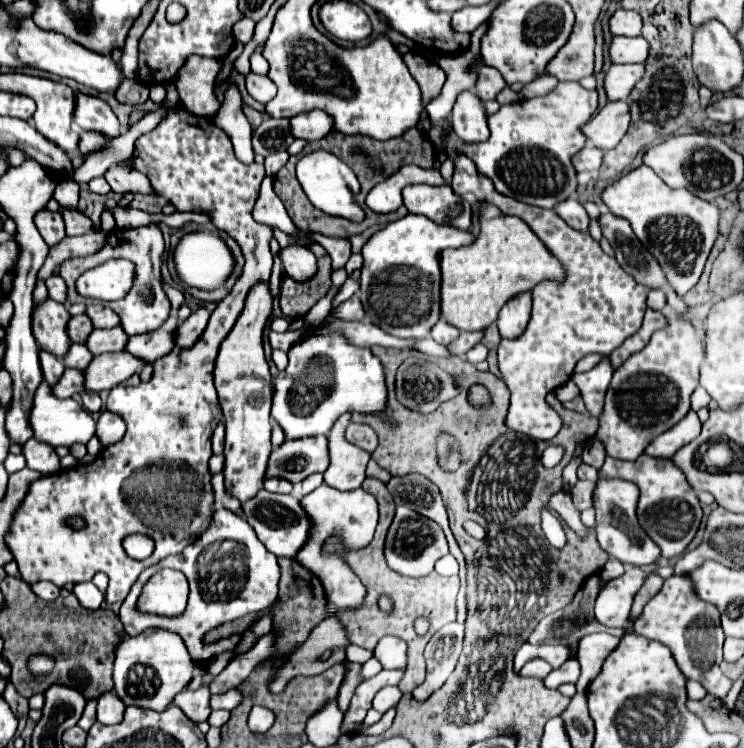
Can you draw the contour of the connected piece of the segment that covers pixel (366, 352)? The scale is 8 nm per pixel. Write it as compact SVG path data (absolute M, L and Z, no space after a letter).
M343 332L307 336L289 350L289 364L273 376L271 416L289 440L327 434L345 412L387 418L387 388L383 366L369 348L355 346Z

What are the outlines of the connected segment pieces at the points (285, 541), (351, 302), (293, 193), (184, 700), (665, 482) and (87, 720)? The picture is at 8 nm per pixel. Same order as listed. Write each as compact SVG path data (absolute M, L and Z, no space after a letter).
M261 488L261 492L257 492L255 498L247 500L241 506L241 514L245 516L245 520L251 524L251 528L255 530L257 538L263 542L263 546L273 552L275 556L285 556L285 558L295 558L295 554L305 546L305 542L309 540L309 528L311 522L305 516L301 504L297 498L293 496L281 496L281 494L273 494L265 488Z
M357 296L349 298L345 304L341 304L341 308L337 308L337 312L333 312L333 316L339 320L361 320L363 318L361 300Z
M299 154L291 156L289 162L277 172L273 182L275 194L285 204L285 210L289 218L293 220L293 224L303 232L315 232L315 234L323 234L331 238L351 238L355 234L361 234L367 228L365 222L355 224L349 220L341 220L337 216L323 214L321 210L313 208L313 204L307 200L305 192L301 190L295 178L295 164L299 158L301 158Z
M205 682L199 690L183 690L173 698L173 706L179 706L185 716L189 716L193 722L205 722L211 714L209 708L209 684Z
M641 454L635 462L615 460L611 456L603 462L603 474L617 474L617 478L629 480L639 486L639 502L637 502L637 518L641 528L645 528L647 536L661 548L663 558L677 558L695 538L695 532L701 524L701 506L699 500L685 480L685 474L675 468L675 464L667 458L653 458L649 454Z
M89 700L87 702L87 706L85 706L85 712L83 712L83 716L81 716L81 720L79 720L79 726L83 728L83 730L89 730L93 724L95 724L95 700Z

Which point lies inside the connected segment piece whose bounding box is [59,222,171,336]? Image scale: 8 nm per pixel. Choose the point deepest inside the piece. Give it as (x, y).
(145, 308)

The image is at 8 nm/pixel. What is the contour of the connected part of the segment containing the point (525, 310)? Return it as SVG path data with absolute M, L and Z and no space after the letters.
M521 292L521 296L513 296L505 308L501 308L501 316L497 318L497 326L503 338L517 338L531 316L531 292Z

